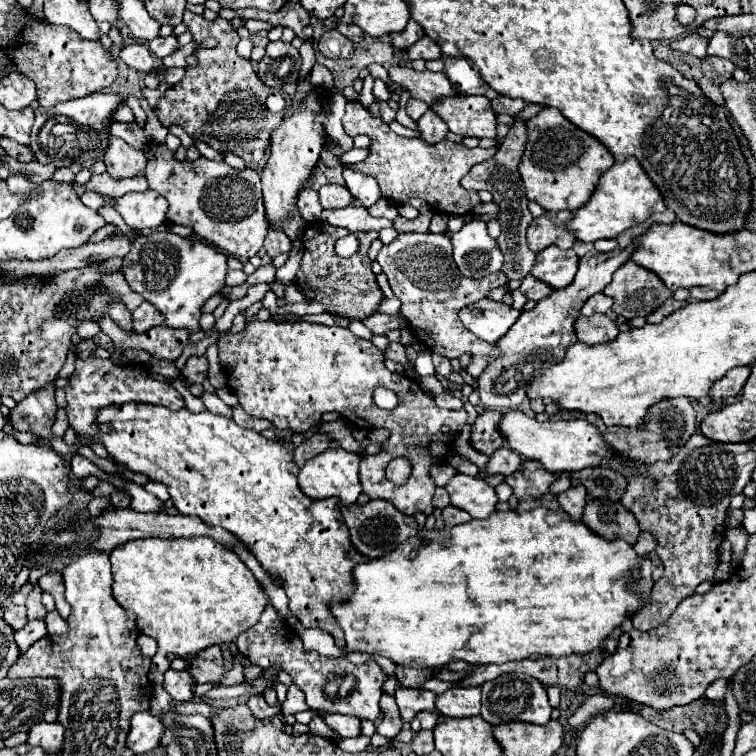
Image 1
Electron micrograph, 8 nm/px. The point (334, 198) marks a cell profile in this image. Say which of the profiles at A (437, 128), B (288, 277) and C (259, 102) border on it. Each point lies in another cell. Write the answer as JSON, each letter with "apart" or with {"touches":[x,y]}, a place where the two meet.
{"A":"apart","B":"apart","C":"apart"}

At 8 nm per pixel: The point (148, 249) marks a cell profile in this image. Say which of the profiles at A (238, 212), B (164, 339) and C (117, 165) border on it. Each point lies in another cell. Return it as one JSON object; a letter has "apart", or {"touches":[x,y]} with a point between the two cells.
{"A":{"touches":[216,247]},"B":{"touches":[177,328]},"C":"apart"}

